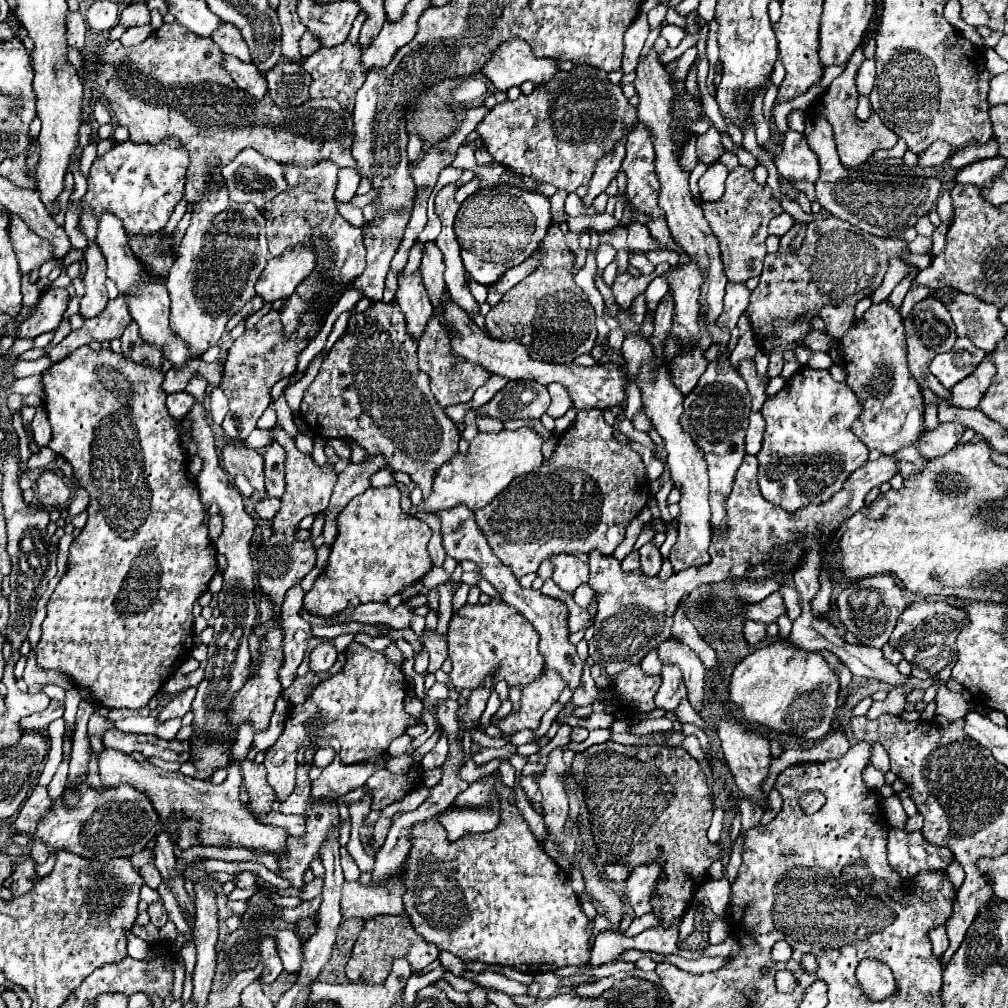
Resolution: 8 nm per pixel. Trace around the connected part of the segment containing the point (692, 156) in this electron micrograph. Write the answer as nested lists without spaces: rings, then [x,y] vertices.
[[[691,133],[692,136],[690,136],[683,145],[682,151],[681,151],[681,158],[680,158],[680,164],[684,168],[684,170],[688,172],[692,172],[698,159],[696,154],[696,141],[698,139],[698,134]]]

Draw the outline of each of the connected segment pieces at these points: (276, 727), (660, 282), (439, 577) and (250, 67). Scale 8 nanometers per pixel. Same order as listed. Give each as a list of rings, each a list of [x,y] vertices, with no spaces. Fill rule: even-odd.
[[[280,696],[275,702],[275,709],[271,716],[269,726],[264,731],[258,731],[254,735],[252,742],[252,749],[248,753],[247,759],[250,761],[255,760],[255,756],[259,751],[263,751],[275,744],[276,740],[282,734],[285,720],[288,714],[287,703]]]
[[[664,275],[657,276],[647,287],[646,295],[646,306],[647,313],[652,314],[656,311],[658,302],[664,297],[668,292],[669,286],[667,283],[667,278]]]
[[[432,568],[432,570],[424,576],[424,582],[422,582],[422,584],[424,584],[426,588],[434,588],[434,586],[446,582],[446,580],[450,580],[450,574],[446,574],[444,568]]]
[[[224,56],[222,66],[232,76],[232,80],[242,90],[246,90],[248,94],[252,94],[254,98],[262,98],[266,94],[266,78],[260,76],[260,72],[258,72],[258,68],[254,64],[244,64],[238,58]]]

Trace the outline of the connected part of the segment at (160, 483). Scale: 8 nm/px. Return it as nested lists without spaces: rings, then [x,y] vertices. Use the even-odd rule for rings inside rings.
[[[80,346],[70,356],[52,364],[42,374],[44,408],[48,412],[48,420],[52,426],[52,438],[48,442],[48,448],[62,454],[70,462],[74,480],[78,482],[80,488],[84,488],[88,492],[90,504],[86,510],[88,522],[82,528],[80,536],[74,538],[74,542],[70,546],[68,570],[48,600],[48,614],[46,614],[46,620],[42,622],[42,636],[38,642],[36,658],[38,658],[38,668],[58,670],[58,672],[66,674],[76,688],[86,690],[92,696],[92,700],[94,700],[92,704],[96,708],[102,706],[102,708],[136,708],[138,710],[138,708],[144,708],[152,696],[158,694],[162,684],[180,668],[182,662],[186,662],[190,658],[190,652],[194,648],[192,606],[198,600],[198,596],[208,590],[212,576],[218,572],[216,548],[214,548],[214,542],[208,538],[206,524],[202,524],[202,520],[206,516],[204,506],[196,494],[196,484],[186,480],[188,478],[186,476],[188,474],[186,472],[188,458],[180,448],[180,436],[176,430],[178,420],[170,418],[168,410],[164,410],[166,394],[160,390],[162,378],[164,376],[160,370],[152,370],[148,366],[138,366],[130,358],[124,358],[122,354],[116,354],[110,348],[108,350],[102,348],[102,350],[94,352],[90,346]]]

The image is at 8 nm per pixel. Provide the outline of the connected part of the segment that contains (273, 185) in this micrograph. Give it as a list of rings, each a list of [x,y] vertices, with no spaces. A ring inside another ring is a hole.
[[[244,150],[228,166],[224,166],[224,178],[230,200],[242,204],[250,202],[258,210],[262,210],[274,196],[288,190],[282,166],[264,158],[256,150]]]

